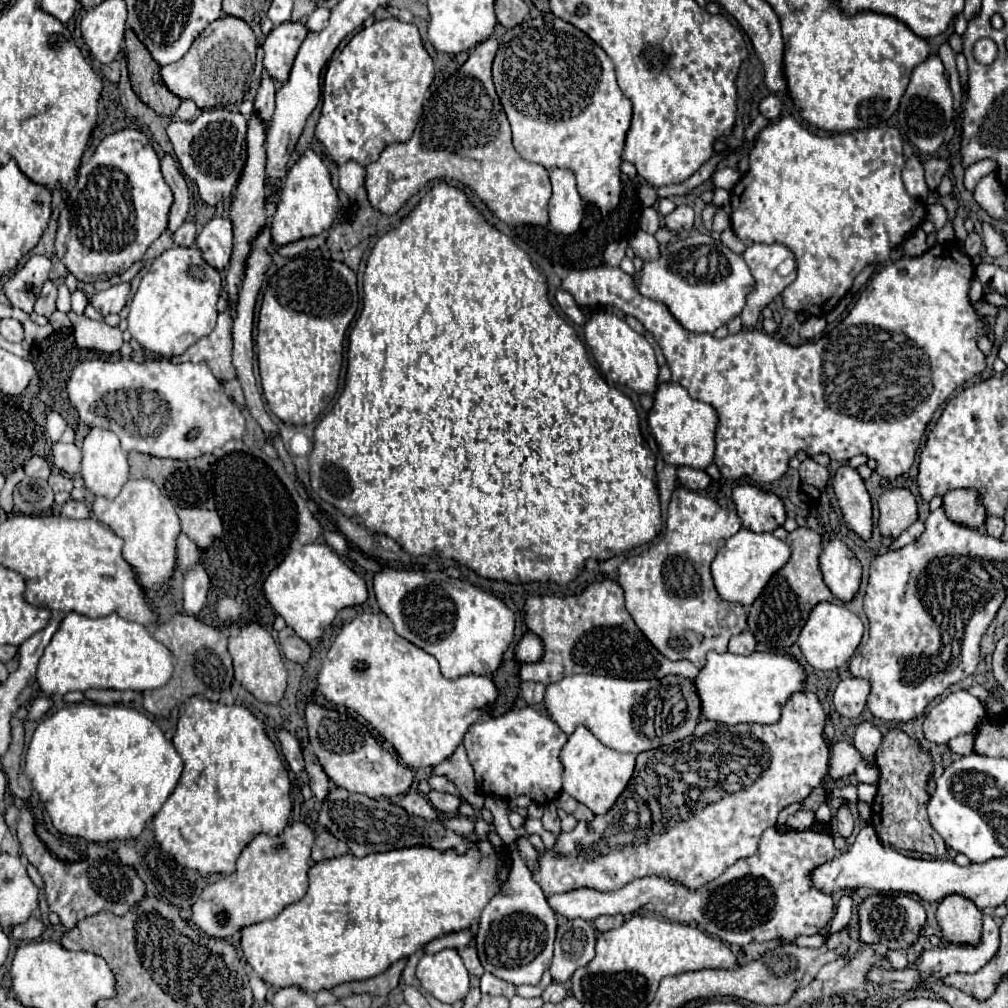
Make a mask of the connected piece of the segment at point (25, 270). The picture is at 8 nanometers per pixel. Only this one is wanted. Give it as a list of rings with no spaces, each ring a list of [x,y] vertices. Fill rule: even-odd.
[[[32,256],[24,266],[12,272],[4,284],[4,294],[8,296],[10,304],[30,314],[34,310],[36,294],[48,280],[50,268],[52,264],[46,256]]]

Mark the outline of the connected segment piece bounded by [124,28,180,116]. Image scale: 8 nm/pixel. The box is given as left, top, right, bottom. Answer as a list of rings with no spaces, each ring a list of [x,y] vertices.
[[[126,28],[124,34],[126,42],[126,60],[128,60],[128,72],[130,72],[130,84],[136,96],[150,106],[160,116],[174,116],[180,98],[174,96],[160,78],[160,66],[152,60],[150,52],[144,48],[144,44],[136,38],[136,34]]]

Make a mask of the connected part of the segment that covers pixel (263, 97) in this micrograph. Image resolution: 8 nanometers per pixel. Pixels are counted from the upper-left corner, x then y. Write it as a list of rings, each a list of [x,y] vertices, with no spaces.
[[[266,78],[262,80],[260,88],[258,88],[258,94],[256,94],[256,100],[254,100],[254,112],[258,112],[258,118],[270,126],[270,120],[272,120],[272,114],[274,114],[274,80],[272,78]]]

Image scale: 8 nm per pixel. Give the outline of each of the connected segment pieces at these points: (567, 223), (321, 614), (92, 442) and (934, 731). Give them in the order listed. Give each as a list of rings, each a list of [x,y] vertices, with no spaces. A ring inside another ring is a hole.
[[[554,168],[548,174],[552,182],[552,198],[548,204],[550,230],[566,236],[574,234],[584,216],[584,206],[576,190],[574,174],[568,168]]]
[[[294,538],[290,544],[290,550],[282,564],[270,572],[270,576],[264,582],[264,596],[268,604],[276,610],[278,618],[274,622],[274,630],[280,631],[284,626],[292,628],[302,640],[312,644],[324,634],[324,628],[332,624],[338,610],[346,606],[362,604],[368,598],[366,582],[352,572],[346,562],[326,544],[294,544]]]
[[[92,428],[88,432],[88,436],[84,438],[84,444],[82,444],[80,474],[84,478],[86,490],[92,496],[106,496],[108,500],[118,496],[122,484],[128,480],[128,460],[126,460],[126,452],[120,448],[120,440],[114,432],[104,430],[104,428]]]
[[[966,690],[952,692],[926,716],[924,736],[934,744],[948,744],[952,738],[976,730],[982,716],[984,706],[976,696]]]

